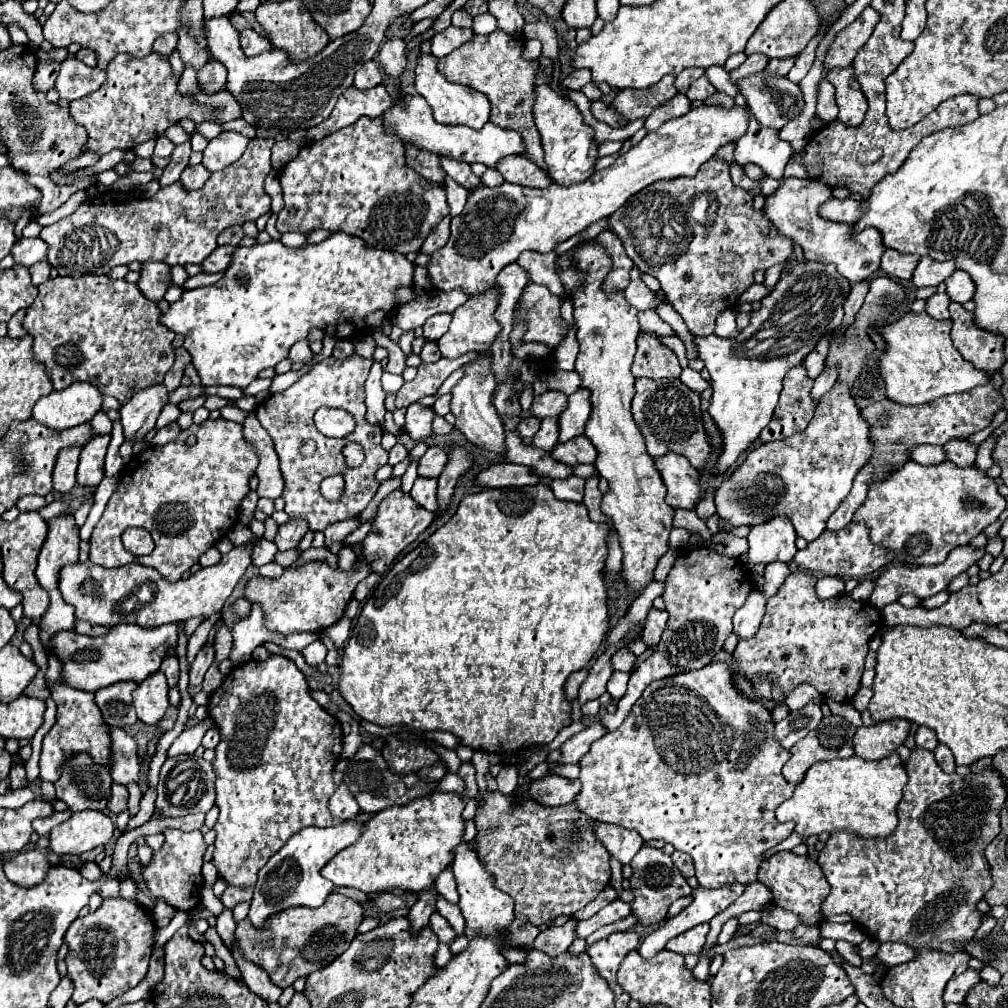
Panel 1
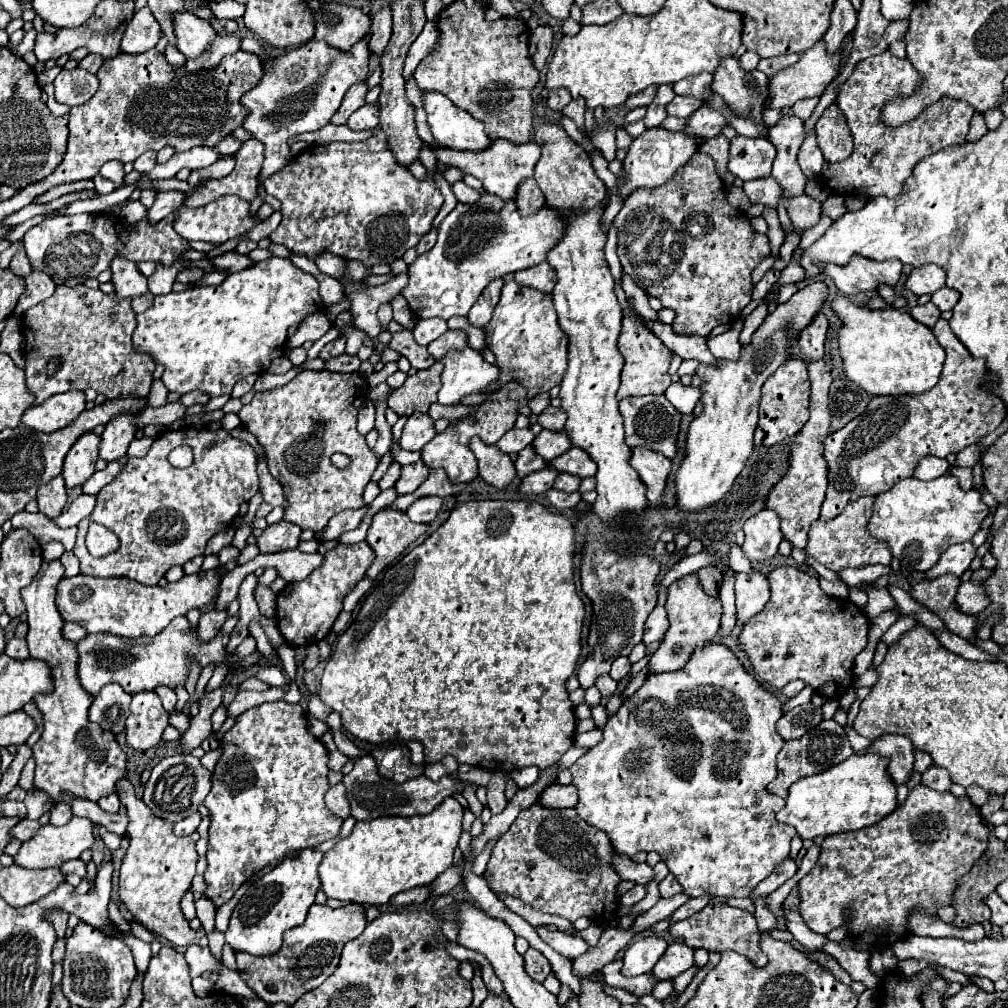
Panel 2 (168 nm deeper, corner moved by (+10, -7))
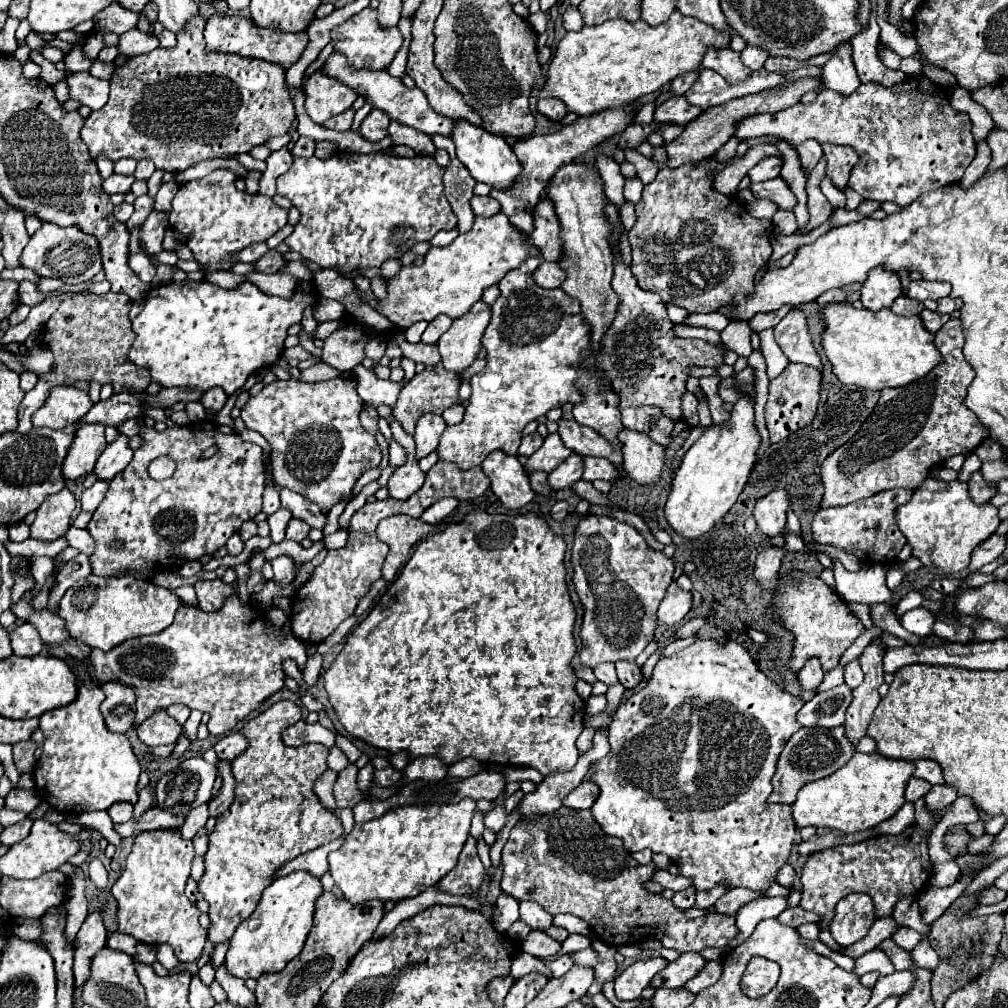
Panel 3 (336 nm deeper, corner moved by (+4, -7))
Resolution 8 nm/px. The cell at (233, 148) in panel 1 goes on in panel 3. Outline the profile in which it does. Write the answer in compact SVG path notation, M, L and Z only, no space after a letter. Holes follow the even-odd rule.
M214 170L202 180L182 184L172 200L172 214L168 216L170 226L186 238L186 246L192 250L204 274L216 270L228 272L238 262L236 256L240 250L256 242L266 242L286 226L288 210L276 206L272 198L236 190L236 180L238 176L230 170Z

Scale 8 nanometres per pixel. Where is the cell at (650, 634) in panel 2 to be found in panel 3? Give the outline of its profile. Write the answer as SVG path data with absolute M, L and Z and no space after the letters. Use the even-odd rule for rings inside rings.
M672 582L658 608L658 622L666 626L674 626L684 620L690 608L692 608L692 594L684 592L682 588L678 588L676 582Z

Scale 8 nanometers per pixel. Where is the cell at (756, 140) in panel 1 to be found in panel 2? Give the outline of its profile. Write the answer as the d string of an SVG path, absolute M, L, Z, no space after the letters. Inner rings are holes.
M736 136L730 142L728 170L744 182L770 176L772 162L776 158L776 146L768 138Z

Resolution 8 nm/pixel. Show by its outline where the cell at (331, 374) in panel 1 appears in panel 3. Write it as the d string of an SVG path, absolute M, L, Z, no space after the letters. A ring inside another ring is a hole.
M332 378L324 382L300 382L300 380L274 380L266 384L256 396L250 396L242 408L242 420L246 428L260 432L270 444L270 464L274 482L280 488L294 490L308 500L316 502L322 512L328 512L336 502L348 498L356 480L370 468L376 468L382 460L382 450L374 436L360 426L360 410L364 402L356 392L356 378Z

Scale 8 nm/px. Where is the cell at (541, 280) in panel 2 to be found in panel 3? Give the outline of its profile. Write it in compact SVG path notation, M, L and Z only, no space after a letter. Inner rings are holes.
M542 262L534 272L534 282L542 288L560 288L562 280L566 280L566 272L562 272L562 268L552 262Z

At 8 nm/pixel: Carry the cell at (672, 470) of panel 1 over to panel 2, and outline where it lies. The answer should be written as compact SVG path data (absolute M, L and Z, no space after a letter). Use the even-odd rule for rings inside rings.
M634 448L630 464L634 466L634 470L640 474L642 482L648 488L646 496L648 496L650 506L660 506L664 488L666 488L666 480L672 470L672 462L666 456L662 456L660 452L646 450L646 448Z

